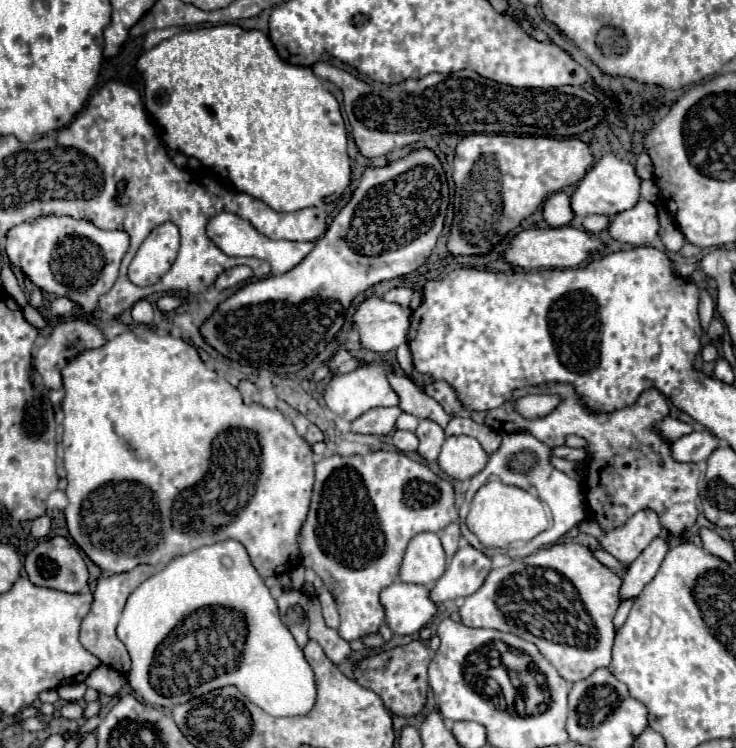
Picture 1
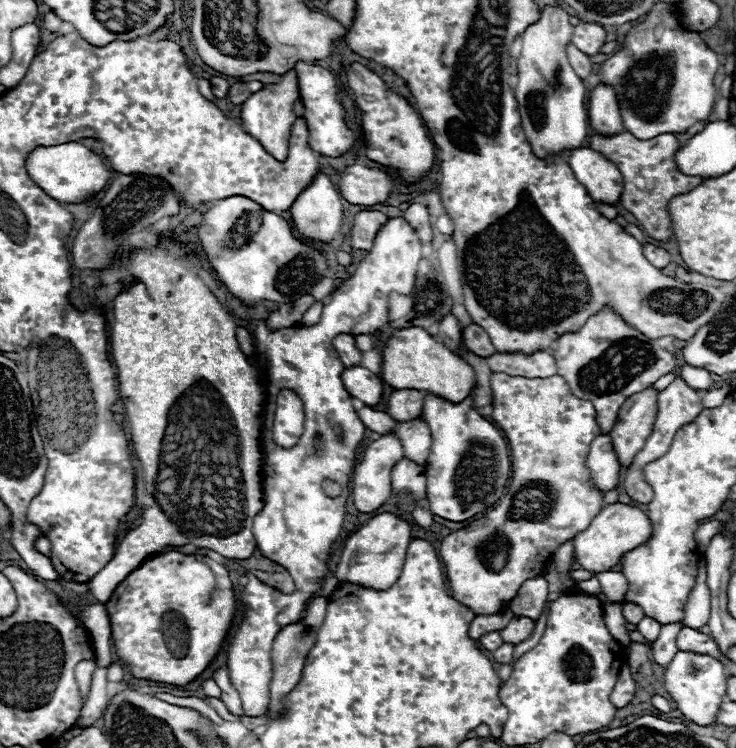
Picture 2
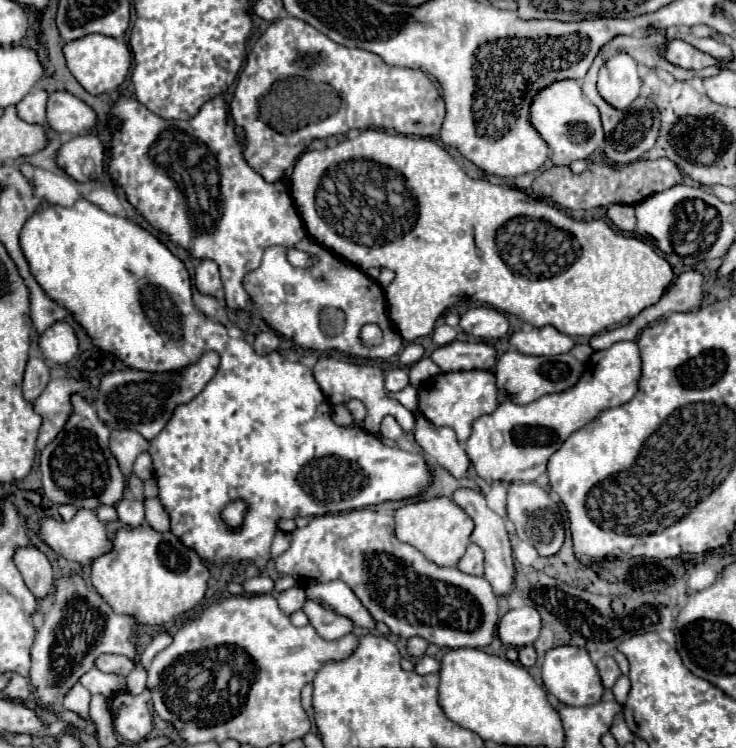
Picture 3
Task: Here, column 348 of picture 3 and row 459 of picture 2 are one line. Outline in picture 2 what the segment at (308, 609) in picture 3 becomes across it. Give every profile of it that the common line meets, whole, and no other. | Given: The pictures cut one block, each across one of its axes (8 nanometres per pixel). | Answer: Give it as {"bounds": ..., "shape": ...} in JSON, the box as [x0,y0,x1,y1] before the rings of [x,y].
{"bounds":[610,386,658,466],"shape":[[[652,386],[632,394],[622,404],[618,420],[610,430],[622,466],[630,466],[636,452],[644,446],[646,438],[652,432],[656,412],[658,412],[658,390],[654,390]]]}

